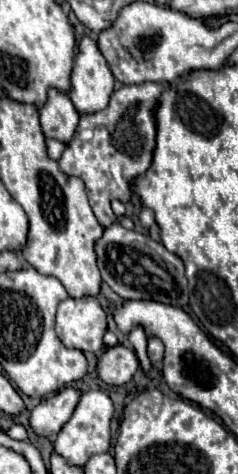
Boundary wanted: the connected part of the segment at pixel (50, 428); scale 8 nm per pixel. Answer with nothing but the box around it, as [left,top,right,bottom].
[30,388,80,438]

